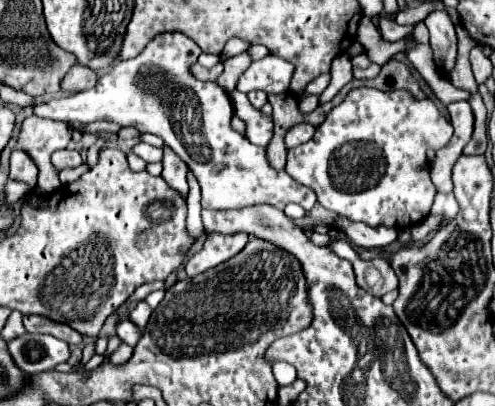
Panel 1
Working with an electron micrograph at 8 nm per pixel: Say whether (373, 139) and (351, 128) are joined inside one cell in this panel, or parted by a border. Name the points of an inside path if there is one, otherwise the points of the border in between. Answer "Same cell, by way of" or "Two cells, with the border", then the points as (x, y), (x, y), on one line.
Same cell, by way of (362, 132)

